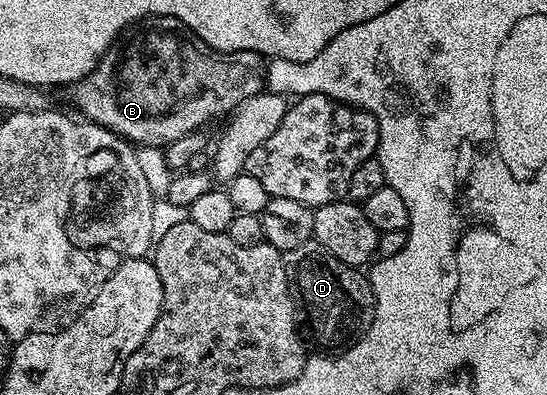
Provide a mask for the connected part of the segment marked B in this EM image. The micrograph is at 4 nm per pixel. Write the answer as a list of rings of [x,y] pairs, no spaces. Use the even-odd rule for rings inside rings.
[[[148,16],[125,29],[100,58],[98,65],[83,80],[78,80],[72,85],[69,89],[70,100],[78,107],[77,115],[85,118],[89,123],[99,124],[101,128],[114,132],[117,136],[122,137],[124,140],[129,140],[135,146],[162,148],[165,145],[176,142],[176,138],[184,138],[193,132],[203,131],[207,127],[205,124],[210,124],[213,120],[220,119],[219,121],[221,121],[223,118],[229,117],[234,109],[240,106],[240,102],[244,102],[244,98],[252,98],[258,92],[263,91],[266,83],[266,66],[267,61],[259,52],[218,52],[212,46],[208,46],[188,26],[184,26],[184,22],[180,22],[171,16]]]

